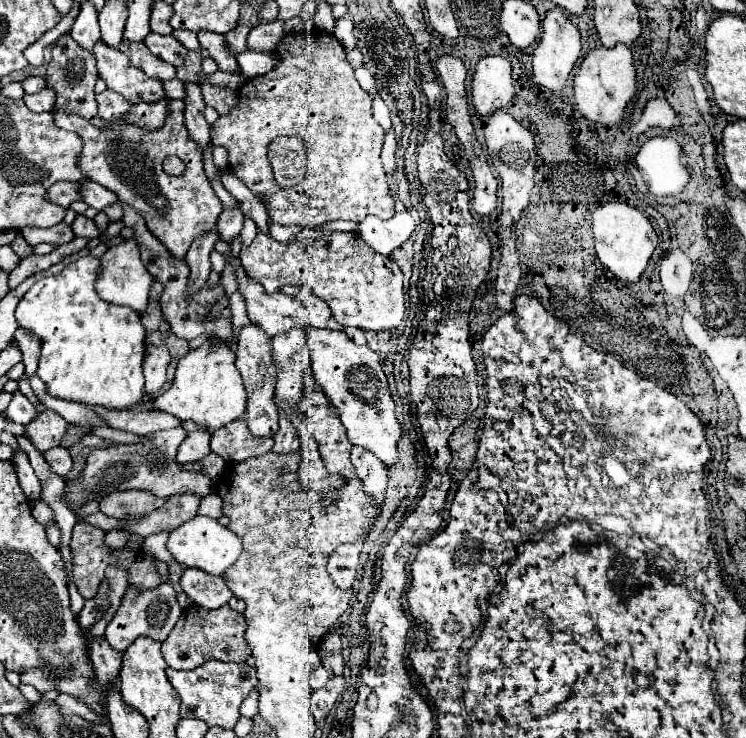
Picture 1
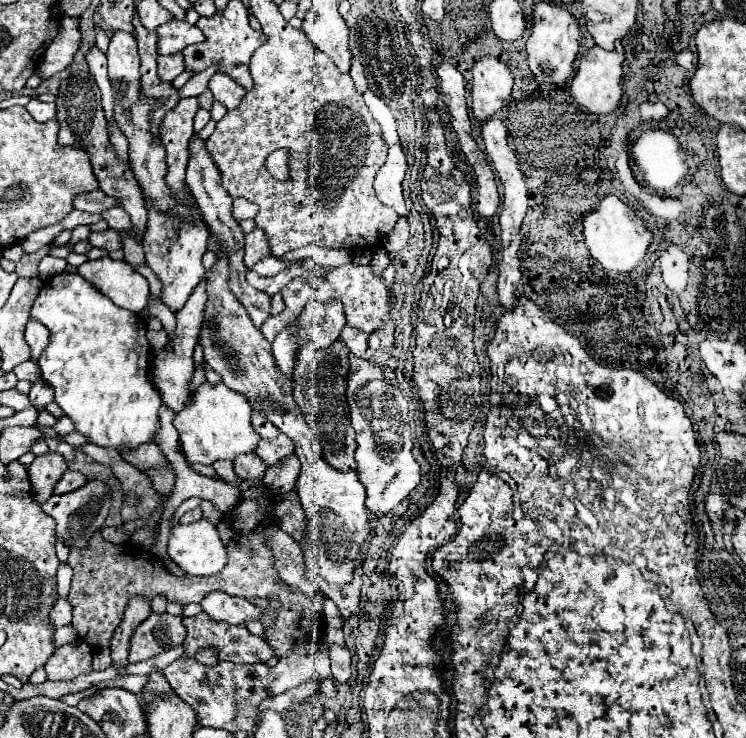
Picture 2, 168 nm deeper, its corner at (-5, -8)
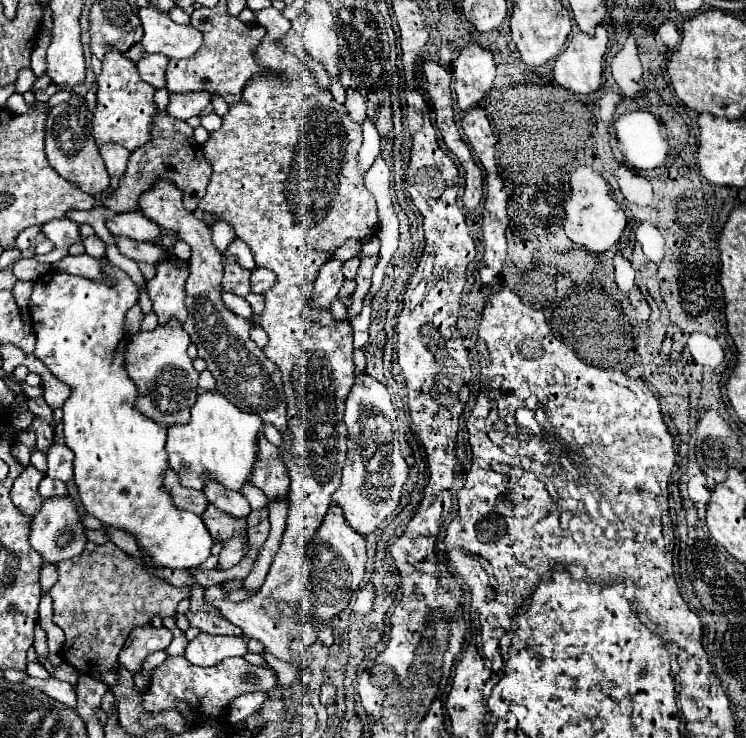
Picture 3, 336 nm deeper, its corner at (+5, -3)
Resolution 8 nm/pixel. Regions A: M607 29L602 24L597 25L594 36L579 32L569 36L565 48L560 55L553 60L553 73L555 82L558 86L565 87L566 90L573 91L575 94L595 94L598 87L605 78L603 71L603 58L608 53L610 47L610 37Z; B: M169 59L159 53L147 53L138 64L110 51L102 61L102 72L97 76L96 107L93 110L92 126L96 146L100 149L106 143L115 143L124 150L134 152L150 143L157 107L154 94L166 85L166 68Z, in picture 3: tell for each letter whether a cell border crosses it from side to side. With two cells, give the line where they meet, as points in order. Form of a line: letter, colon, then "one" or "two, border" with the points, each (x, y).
A: one
B: two, border (136, 64), (135, 67), (139, 76), (157, 89)

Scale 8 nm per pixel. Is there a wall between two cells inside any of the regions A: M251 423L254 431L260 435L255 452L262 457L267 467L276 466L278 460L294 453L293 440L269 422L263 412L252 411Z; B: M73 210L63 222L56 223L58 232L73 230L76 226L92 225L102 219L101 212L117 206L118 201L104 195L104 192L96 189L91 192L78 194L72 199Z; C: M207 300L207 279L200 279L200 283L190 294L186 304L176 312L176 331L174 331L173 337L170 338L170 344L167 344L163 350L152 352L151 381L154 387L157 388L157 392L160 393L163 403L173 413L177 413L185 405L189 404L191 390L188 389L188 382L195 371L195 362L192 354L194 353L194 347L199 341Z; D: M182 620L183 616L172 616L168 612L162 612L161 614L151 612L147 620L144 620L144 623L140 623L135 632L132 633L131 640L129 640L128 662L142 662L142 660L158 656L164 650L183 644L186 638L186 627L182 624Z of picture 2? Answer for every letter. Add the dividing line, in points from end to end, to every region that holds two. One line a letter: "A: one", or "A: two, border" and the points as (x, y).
A: one
B: two, border (73, 209), (87, 211), (100, 213)
C: one
D: one

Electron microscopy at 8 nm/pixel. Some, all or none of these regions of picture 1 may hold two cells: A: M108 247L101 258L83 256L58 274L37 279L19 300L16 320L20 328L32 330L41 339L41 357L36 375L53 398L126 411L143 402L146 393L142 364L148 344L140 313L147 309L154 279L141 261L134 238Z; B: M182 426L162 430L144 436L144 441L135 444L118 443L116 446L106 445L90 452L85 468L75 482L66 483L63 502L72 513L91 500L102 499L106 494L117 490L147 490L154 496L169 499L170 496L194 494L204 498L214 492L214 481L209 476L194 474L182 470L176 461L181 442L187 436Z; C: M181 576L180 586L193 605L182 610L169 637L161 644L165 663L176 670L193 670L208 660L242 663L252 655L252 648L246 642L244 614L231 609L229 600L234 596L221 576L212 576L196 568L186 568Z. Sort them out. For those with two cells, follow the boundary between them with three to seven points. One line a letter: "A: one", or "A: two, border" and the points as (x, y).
A: two, border (98, 258), (98, 272), (93, 284), (96, 293), (106, 301), (127, 305), (139, 313)
B: one
C: two, border (193, 603), (207, 609), (226, 605)

